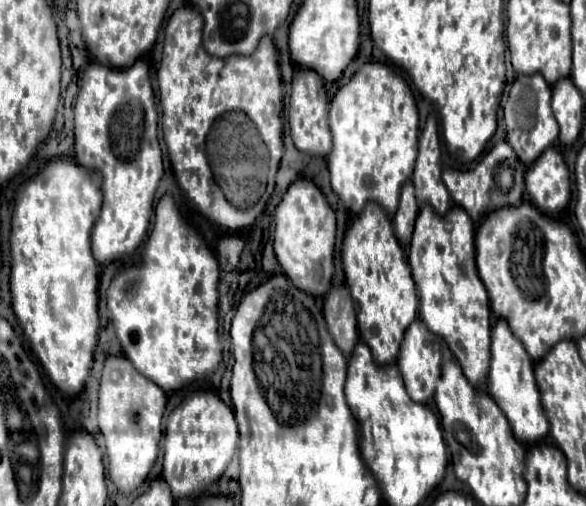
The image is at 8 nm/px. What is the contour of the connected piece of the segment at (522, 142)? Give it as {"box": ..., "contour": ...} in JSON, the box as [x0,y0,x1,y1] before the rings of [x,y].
{"box":[504,75,558,165],"contour":[[[536,75],[536,79],[516,79],[512,83],[508,101],[504,105],[504,123],[506,123],[508,143],[512,145],[520,161],[526,165],[534,163],[540,157],[540,153],[546,147],[554,145],[558,139],[558,123],[552,115],[550,93],[552,89],[548,87],[548,83],[544,83],[544,79],[540,79],[540,75]]]}

